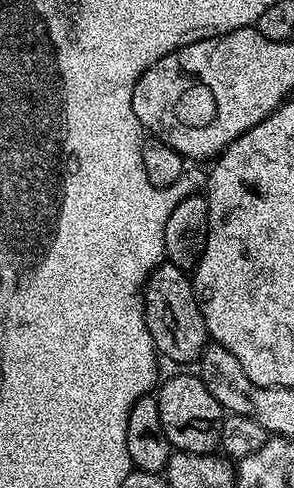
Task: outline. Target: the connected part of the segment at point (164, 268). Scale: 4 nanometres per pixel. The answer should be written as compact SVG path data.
M168 261L157 264L149 274L149 282L143 288L145 324L153 338L153 344L162 356L173 363L193 363L200 360L210 342L209 330L203 321L201 303L193 291L192 278Z

